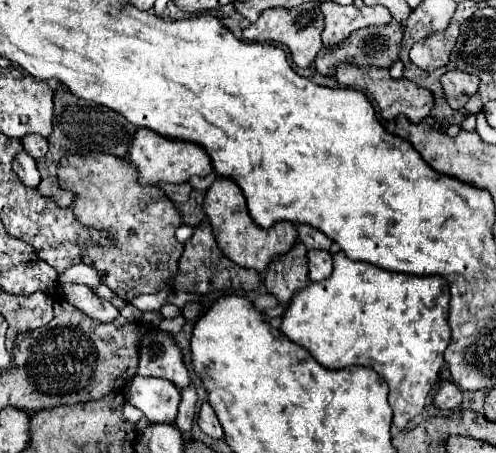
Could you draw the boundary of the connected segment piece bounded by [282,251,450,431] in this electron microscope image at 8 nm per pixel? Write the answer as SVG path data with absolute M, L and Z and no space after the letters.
M340 251L334 255L334 271L328 279L312 283L294 295L282 319L282 333L296 345L304 347L320 365L328 369L366 365L380 373L390 387L388 401L394 409L394 425L398 431L402 431L406 429L408 421L426 407L426 399L440 379L444 351L450 345L448 303L450 293L444 279L438 275L418 277L390 273L370 263L352 261Z

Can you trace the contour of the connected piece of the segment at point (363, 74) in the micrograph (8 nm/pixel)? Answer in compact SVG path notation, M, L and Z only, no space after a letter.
M340 63L336 69L336 81L340 83L340 87L352 87L352 89L358 89L358 91L366 93L368 97L372 97L380 109L380 115L386 121L392 121L392 119L404 115L412 123L420 123L428 117L432 103L434 103L432 93L428 93L428 89L422 89L408 79L392 79L388 69L380 69L380 67L354 67L348 63Z

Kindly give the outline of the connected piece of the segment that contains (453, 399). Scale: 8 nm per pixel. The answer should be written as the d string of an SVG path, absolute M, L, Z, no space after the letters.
M442 381L438 393L434 395L434 403L440 409L456 409L462 403L462 391L454 383Z

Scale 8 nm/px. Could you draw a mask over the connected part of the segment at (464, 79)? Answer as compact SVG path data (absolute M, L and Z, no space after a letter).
M452 69L442 75L444 97L450 107L459 110L474 95L480 85L480 79L472 73L464 73L462 69Z

